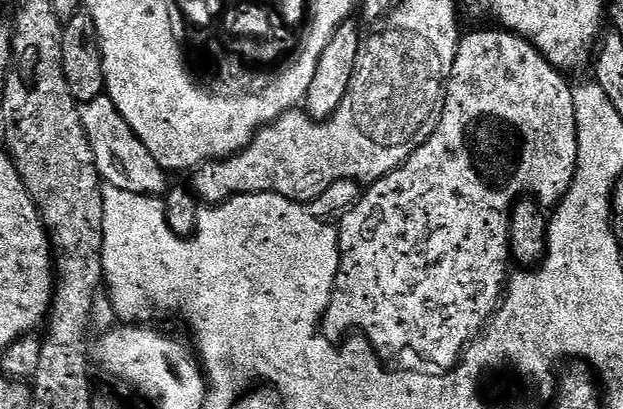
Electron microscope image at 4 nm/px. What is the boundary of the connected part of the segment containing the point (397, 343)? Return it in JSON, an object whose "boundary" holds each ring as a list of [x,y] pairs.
{"boundary":[[[491,27],[495,29],[479,29],[476,33],[464,32],[459,38],[459,50],[455,56],[455,62],[453,63],[453,71],[451,72],[451,80],[446,82],[445,85],[445,96],[441,106],[441,112],[437,117],[437,124],[434,129],[430,130],[429,136],[424,140],[423,145],[413,154],[407,162],[399,168],[393,170],[391,173],[386,173],[381,180],[376,181],[374,185],[370,186],[360,196],[359,200],[354,205],[350,206],[342,214],[341,220],[338,222],[337,228],[339,230],[339,243],[344,254],[351,253],[351,257],[355,262],[351,265],[351,285],[356,289],[356,293],[352,295],[351,301],[338,301],[338,299],[332,299],[326,302],[325,308],[321,313],[321,332],[328,341],[332,343],[339,343],[348,336],[347,333],[350,329],[360,329],[362,336],[366,338],[372,347],[374,347],[380,354],[386,355],[388,358],[395,357],[398,353],[403,353],[406,349],[412,349],[417,356],[423,361],[428,361],[431,365],[436,365],[436,370],[446,371],[452,369],[459,363],[459,358],[464,349],[475,340],[483,331],[483,326],[491,320],[496,309],[499,308],[499,302],[503,299],[505,292],[505,286],[509,280],[509,268],[507,269],[507,261],[511,257],[511,247],[509,244],[509,227],[511,226],[511,208],[515,205],[516,201],[526,198],[528,195],[534,195],[539,204],[544,207],[554,207],[563,200],[563,197],[569,191],[569,187],[573,183],[575,178],[575,172],[577,171],[577,119],[575,118],[575,108],[573,107],[573,85],[572,82],[567,82],[560,70],[554,69],[552,65],[545,60],[539,54],[539,51],[530,45],[523,37],[517,36],[516,33],[508,33],[499,27]]]}

